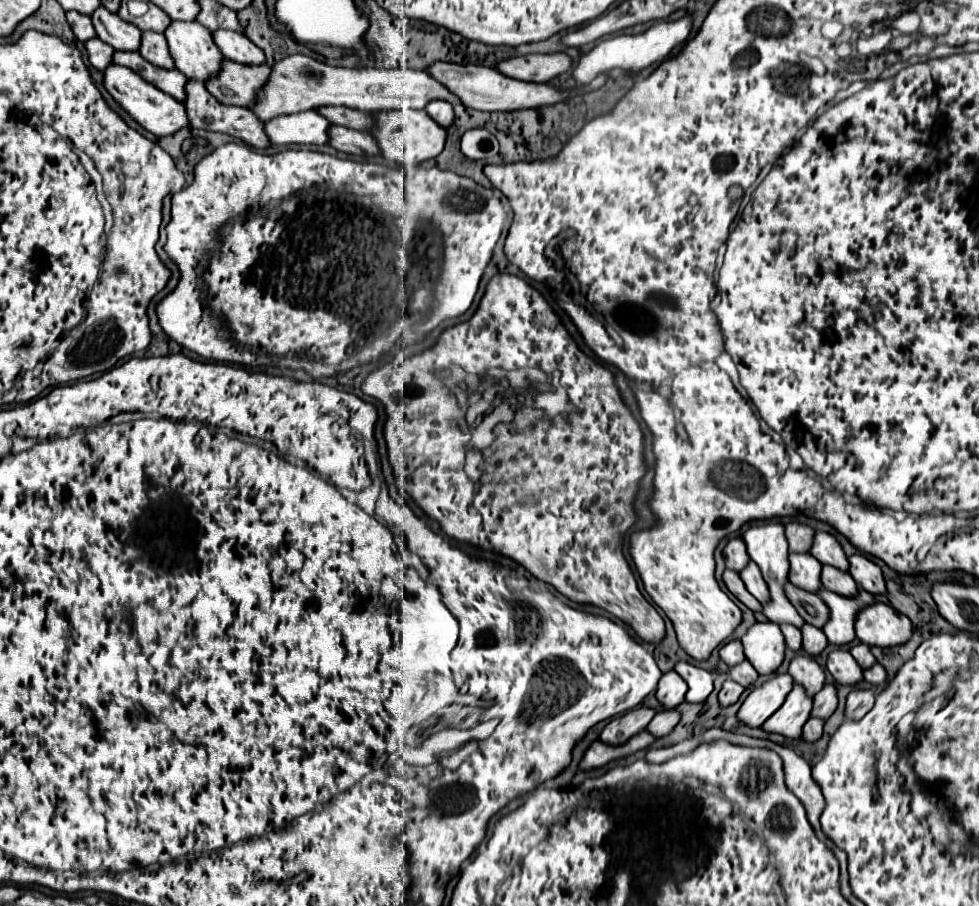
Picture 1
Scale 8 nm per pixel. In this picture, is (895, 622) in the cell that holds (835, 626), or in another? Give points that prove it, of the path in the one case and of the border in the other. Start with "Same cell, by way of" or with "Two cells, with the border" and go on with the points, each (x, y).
Two cells, with the border (856, 641), (854, 627), (856, 615), (858, 614), (858, 611), (860, 611), (860, 609), (863, 609), (864, 607), (871, 605), (875, 600)

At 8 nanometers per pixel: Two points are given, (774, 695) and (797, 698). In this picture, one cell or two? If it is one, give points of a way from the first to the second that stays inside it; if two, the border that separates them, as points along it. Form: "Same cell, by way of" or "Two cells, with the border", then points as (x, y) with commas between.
Two cells, with the border (761, 727), (784, 704), (784, 701), (786, 700), (788, 693), (792, 691), (793, 684), (795, 682)

